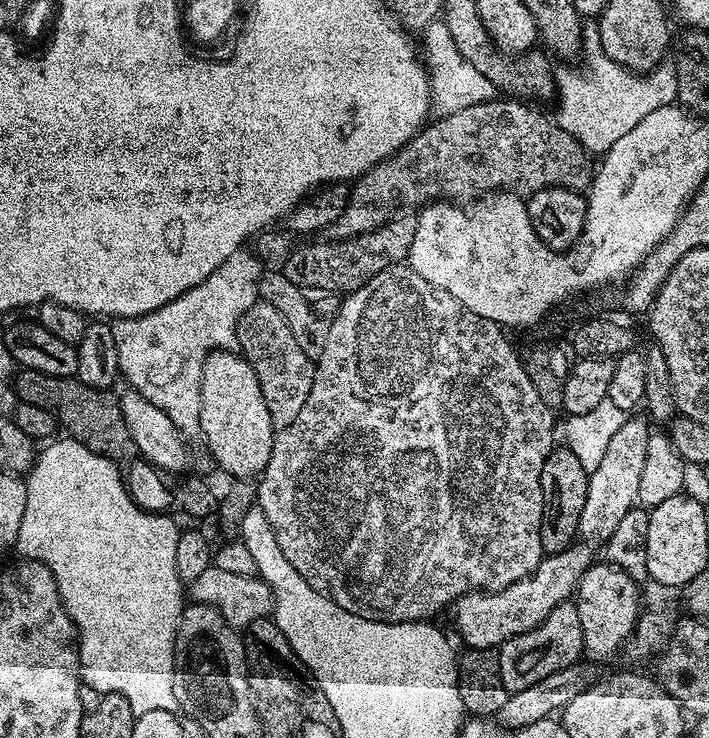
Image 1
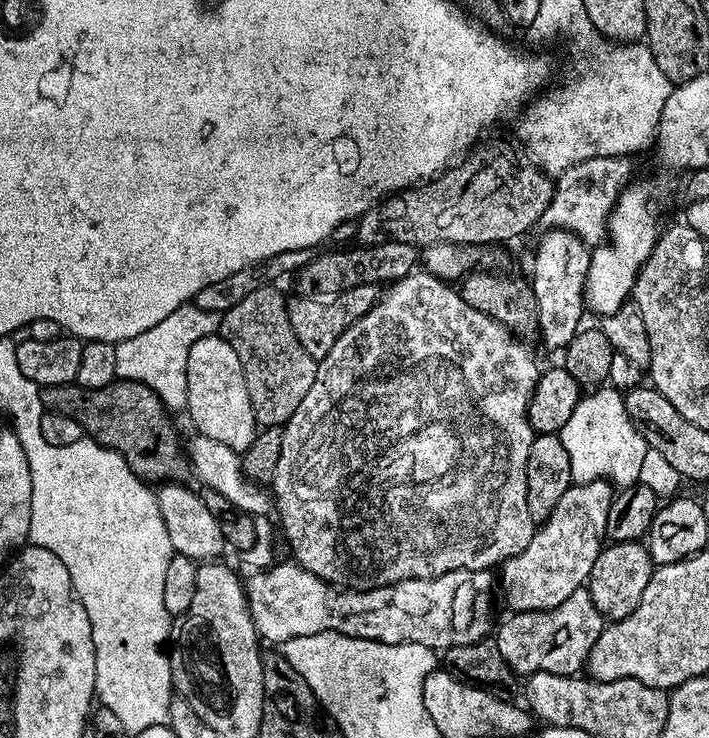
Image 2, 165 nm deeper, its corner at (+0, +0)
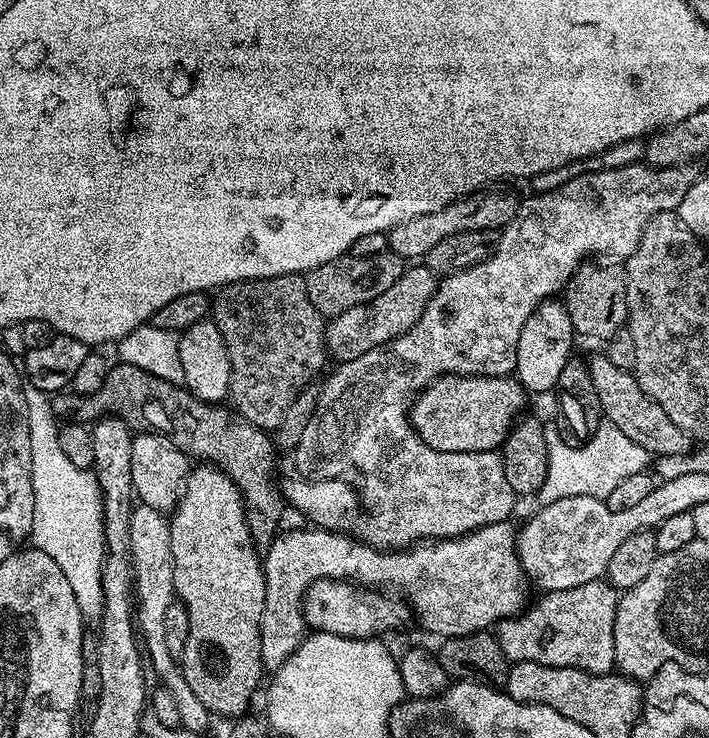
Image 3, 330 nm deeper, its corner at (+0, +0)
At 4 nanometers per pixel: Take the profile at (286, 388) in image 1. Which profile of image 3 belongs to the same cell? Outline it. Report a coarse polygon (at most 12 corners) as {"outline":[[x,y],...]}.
{"outline":[[304,276],[225,284],[230,404],[275,430],[326,361]]}

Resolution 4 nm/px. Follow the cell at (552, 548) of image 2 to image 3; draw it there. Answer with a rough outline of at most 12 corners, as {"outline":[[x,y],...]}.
{"outline":[[508,522],[381,550],[315,526],[262,556],[265,669],[315,580],[395,590],[439,638],[529,600]]}

